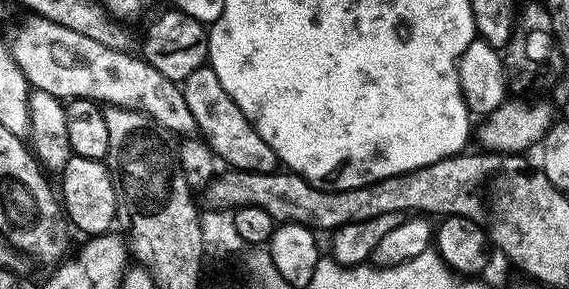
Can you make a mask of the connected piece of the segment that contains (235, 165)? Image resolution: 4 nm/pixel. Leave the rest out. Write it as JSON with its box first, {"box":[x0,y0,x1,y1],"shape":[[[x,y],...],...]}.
{"box":[180,65,279,174],"shape":[[[210,65],[196,68],[196,72],[187,76],[180,85],[184,100],[188,100],[188,112],[192,112],[192,120],[196,120],[198,125],[197,133],[210,146],[215,158],[223,163],[226,161],[227,167],[257,174],[273,174],[279,169],[276,152],[272,152],[272,148],[260,140],[256,128],[252,128],[248,116],[236,108],[236,100],[224,92],[220,79]]]}

